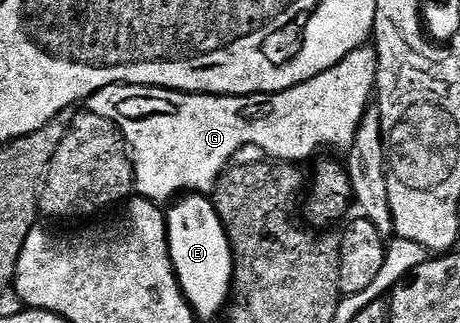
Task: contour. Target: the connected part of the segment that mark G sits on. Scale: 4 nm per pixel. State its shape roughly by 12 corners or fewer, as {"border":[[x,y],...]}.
{"border":[[372,45],[278,94],[108,86],[88,113],[133,156],[138,195],[216,187],[244,146],[348,151]]}

